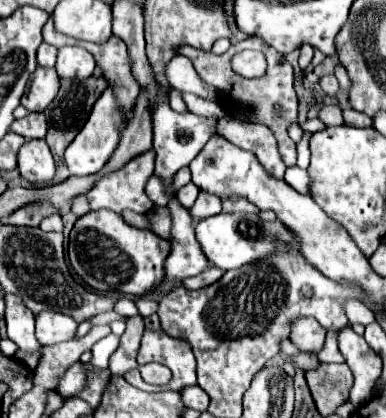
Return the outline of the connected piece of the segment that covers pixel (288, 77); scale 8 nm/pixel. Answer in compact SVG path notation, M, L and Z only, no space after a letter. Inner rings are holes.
M248 37L236 45L232 45L224 55L214 55L214 53L204 53L200 49L194 49L194 47L180 47L178 53L186 55L192 63L194 63L194 69L198 71L198 75L202 77L204 83L212 85L218 89L218 101L224 103L224 107L230 111L230 115L244 115L246 119L254 121L254 123L260 123L260 125L266 125L270 127L270 131L276 135L276 141L278 141L278 151L280 151L280 157L282 161L288 165L288 167L294 167L296 165L296 145L294 141L288 137L288 127L292 123L298 123L298 95L296 95L296 89L294 89L294 73L292 73L292 65L284 59L282 53L278 53L276 49L272 49L270 45L266 45L262 39L258 37ZM242 49L256 49L256 51L262 51L266 61L268 61L268 71L260 77L260 79L246 79L246 77L240 77L236 73L232 73L232 67L230 67L230 59L234 53L242 51ZM274 103L282 105L282 109L286 111L286 117L282 117L282 121L276 121L272 117L274 113Z

